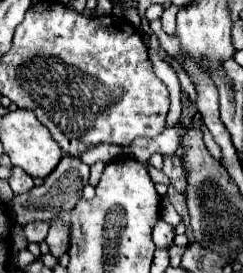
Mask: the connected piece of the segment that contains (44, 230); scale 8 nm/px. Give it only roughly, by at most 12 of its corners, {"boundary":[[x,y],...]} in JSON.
{"boundary":[[32,222],[24,228],[28,242],[44,242],[46,222]]}

